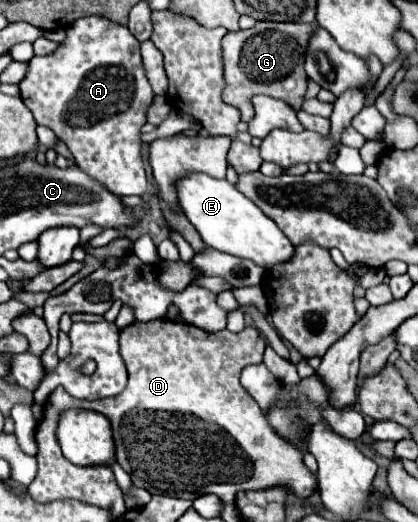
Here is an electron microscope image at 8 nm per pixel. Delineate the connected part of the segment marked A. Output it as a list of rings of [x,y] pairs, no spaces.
[[[81,17],[75,23],[69,25],[67,29],[67,37],[65,41],[59,45],[59,49],[47,57],[33,57],[27,65],[27,75],[23,77],[23,83],[19,83],[21,89],[21,99],[23,103],[29,107],[29,111],[35,117],[37,125],[45,125],[49,129],[55,131],[55,135],[67,145],[67,149],[71,151],[71,155],[75,157],[79,169],[87,171],[87,175],[91,175],[91,179],[103,183],[111,193],[115,195],[143,195],[147,191],[147,177],[145,177],[145,167],[143,167],[143,139],[141,139],[141,127],[147,123],[147,109],[153,101],[153,89],[149,85],[149,79],[145,75],[145,67],[143,67],[143,59],[139,53],[139,41],[131,35],[131,31],[123,25],[111,23],[105,17]]]

